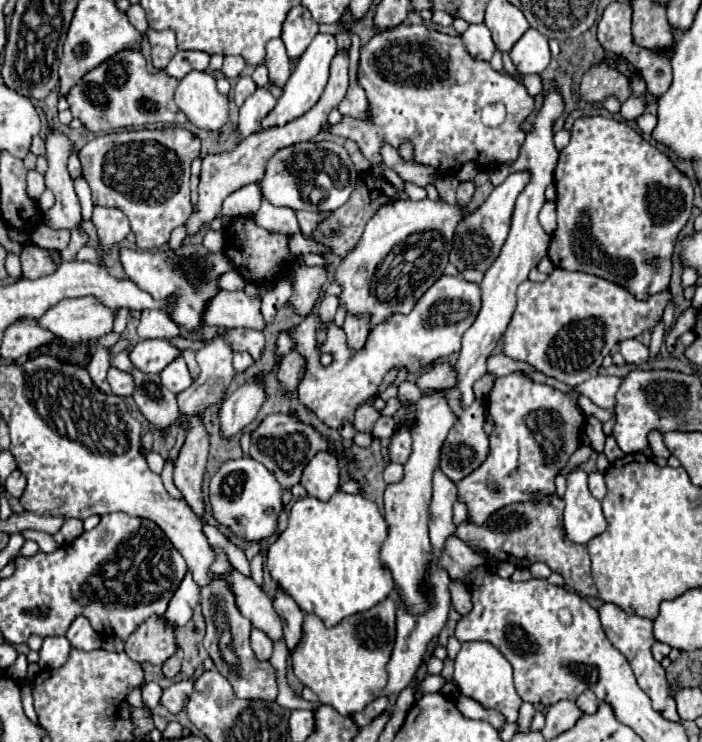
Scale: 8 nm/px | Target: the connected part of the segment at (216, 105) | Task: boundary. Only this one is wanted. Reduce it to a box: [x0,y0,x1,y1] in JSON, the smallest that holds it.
[176,71,228,131]

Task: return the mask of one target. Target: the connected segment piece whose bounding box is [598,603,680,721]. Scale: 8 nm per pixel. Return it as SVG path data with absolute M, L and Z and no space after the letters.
M602 603L598 607L598 615L600 615L600 623L602 623L602 629L604 629L608 641L628 659L628 663L630 663L630 667L632 667L632 671L634 671L634 675L638 679L638 685L650 695L652 707L658 713L662 713L664 719L680 721L680 717L676 713L676 703L674 703L670 683L666 681L666 671L662 669L662 665L650 653L650 647L656 641L654 633L652 633L652 621L644 619L644 617L638 617L638 615L628 615L614 603Z

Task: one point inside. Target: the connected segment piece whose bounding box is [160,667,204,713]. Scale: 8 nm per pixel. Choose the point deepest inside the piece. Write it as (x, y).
(173, 698)

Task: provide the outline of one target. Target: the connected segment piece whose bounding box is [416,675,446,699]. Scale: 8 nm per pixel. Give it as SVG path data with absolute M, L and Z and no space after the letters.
M426 675L424 681L422 681L422 685L420 685L420 691L416 693L416 699L420 699L424 693L440 691L444 685L446 685L446 679L442 675Z

